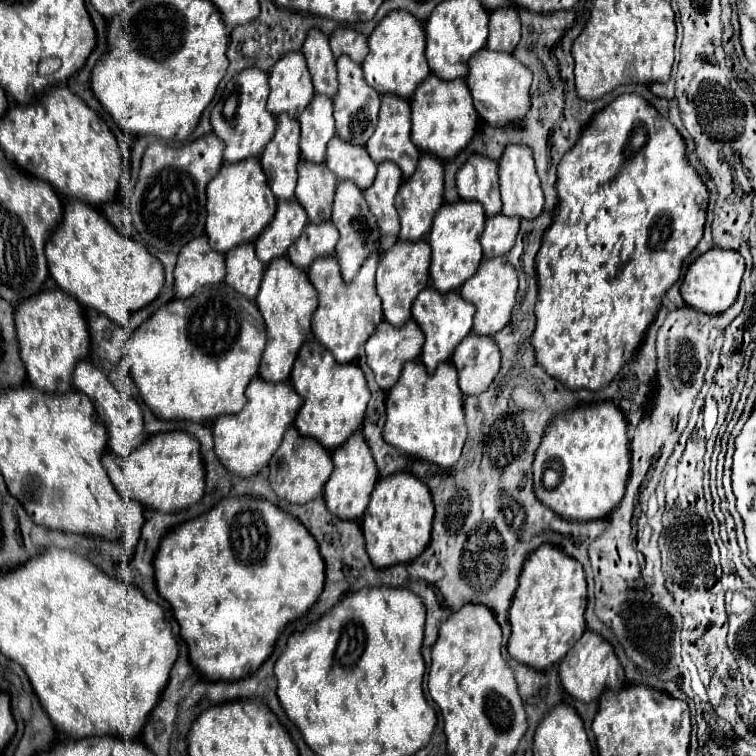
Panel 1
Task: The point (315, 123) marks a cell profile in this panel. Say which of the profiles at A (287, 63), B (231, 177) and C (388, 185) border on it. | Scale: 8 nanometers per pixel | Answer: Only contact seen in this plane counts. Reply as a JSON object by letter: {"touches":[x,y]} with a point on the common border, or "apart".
{"A":{"touches":[306,106]},"B":"apart","C":"apart"}

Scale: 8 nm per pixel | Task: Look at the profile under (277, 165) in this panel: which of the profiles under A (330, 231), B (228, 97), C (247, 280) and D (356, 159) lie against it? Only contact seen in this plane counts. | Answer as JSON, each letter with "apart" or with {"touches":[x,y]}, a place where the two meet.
{"A":"apart","B":{"touches":[271,139]},"C":"apart","D":"apart"}

